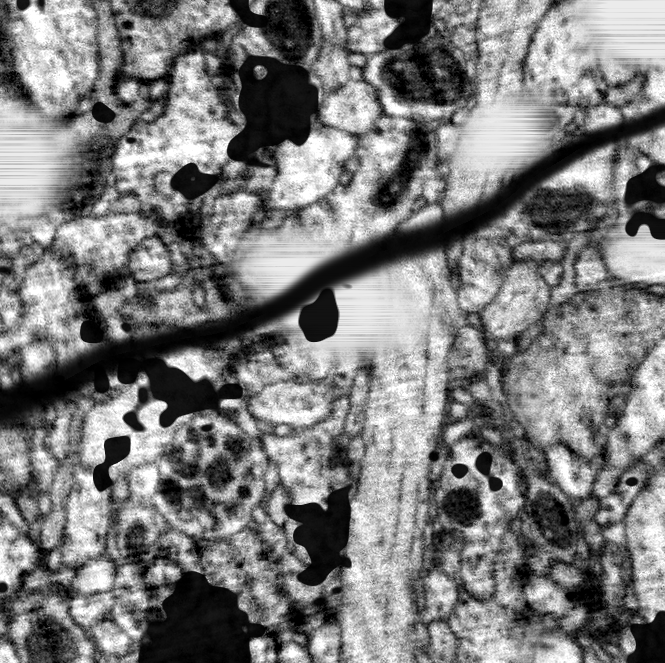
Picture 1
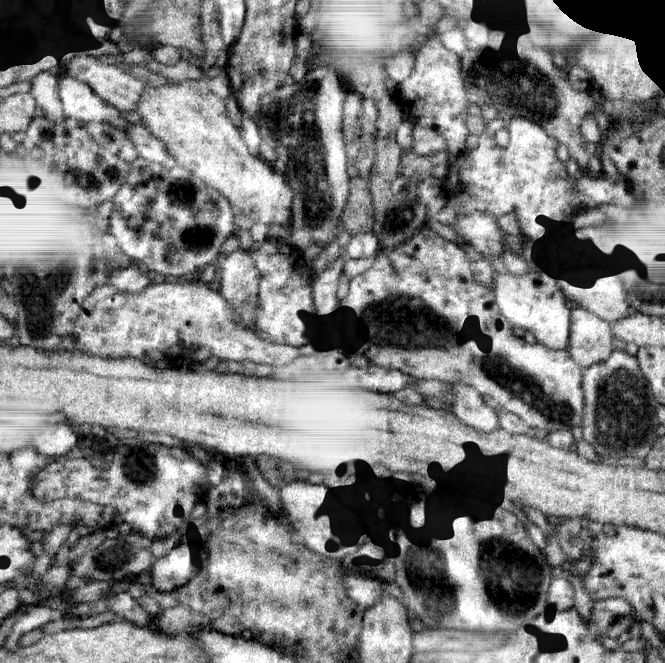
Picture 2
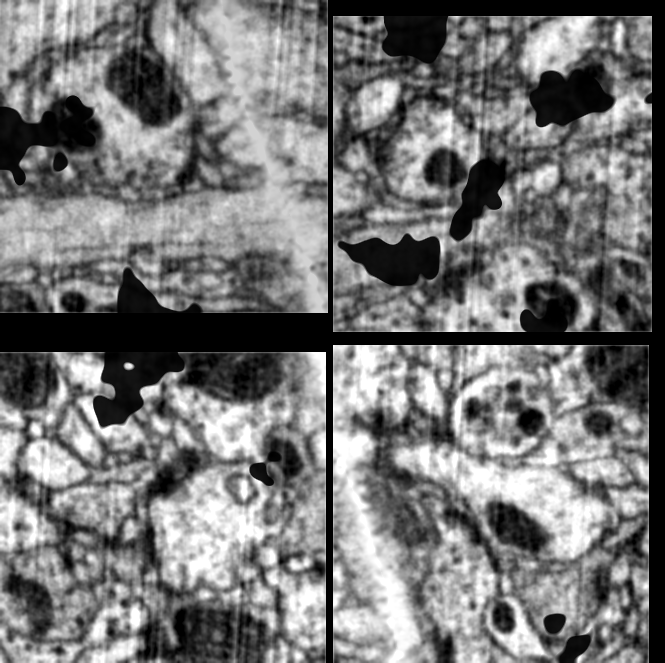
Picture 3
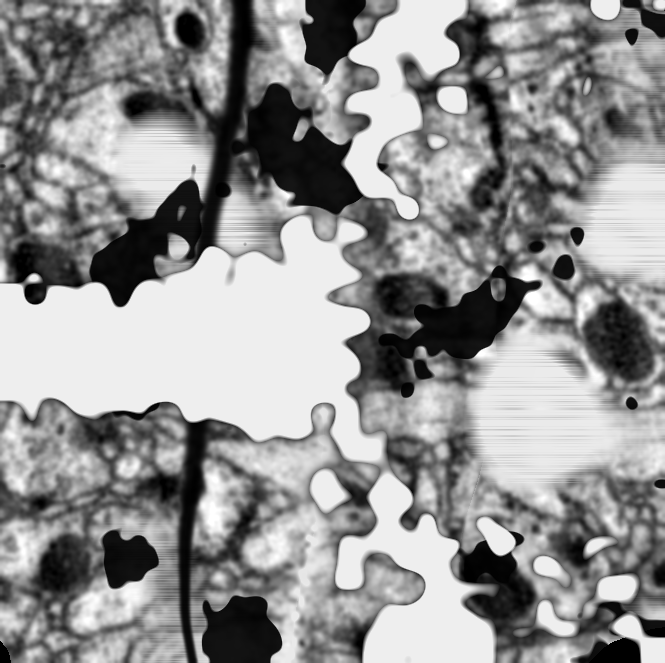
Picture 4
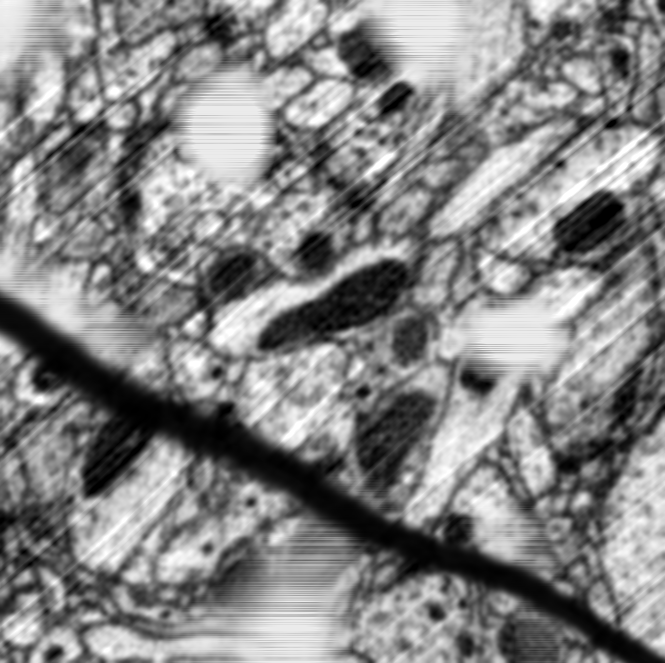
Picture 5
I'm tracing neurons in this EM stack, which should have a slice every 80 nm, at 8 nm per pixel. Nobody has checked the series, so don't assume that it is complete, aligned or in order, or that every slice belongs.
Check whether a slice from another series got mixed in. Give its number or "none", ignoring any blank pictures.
none

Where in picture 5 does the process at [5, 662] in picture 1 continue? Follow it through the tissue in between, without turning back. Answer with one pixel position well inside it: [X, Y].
[24, 618]

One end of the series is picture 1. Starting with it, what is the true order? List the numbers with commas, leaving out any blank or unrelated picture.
1, 2, 3, 4, 5

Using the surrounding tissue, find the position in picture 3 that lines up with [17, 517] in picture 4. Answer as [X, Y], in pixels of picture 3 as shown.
[644, 130]

